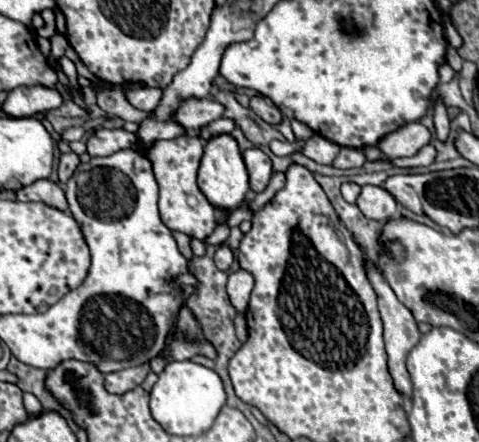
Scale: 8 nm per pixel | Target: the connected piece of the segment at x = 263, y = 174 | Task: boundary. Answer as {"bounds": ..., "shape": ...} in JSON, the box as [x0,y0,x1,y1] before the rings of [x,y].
{"bounds":[243,147,271,193],"shape":[[[257,147],[243,151],[243,161],[249,171],[249,187],[253,193],[265,191],[271,179],[271,159]]]}

